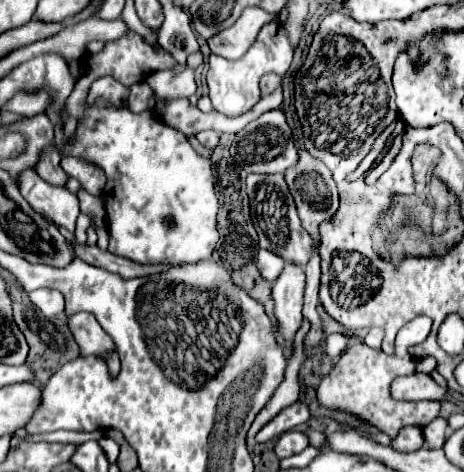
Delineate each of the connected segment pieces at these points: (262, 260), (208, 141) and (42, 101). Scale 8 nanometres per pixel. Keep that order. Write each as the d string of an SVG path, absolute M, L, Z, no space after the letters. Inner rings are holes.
M260 250L257 254L257 268L260 270L260 274L264 276L264 280L270 280L274 282L278 278L278 274L282 272L284 268L284 260L268 250Z
M206 130L206 132L198 132L196 134L196 138L198 138L198 142L202 144L202 146L206 146L206 148L214 148L216 144L218 144L218 138L220 138L220 134L218 132L214 132L214 130Z
M16 94L14 102L8 102L4 110L14 114L24 114L24 116L34 116L44 112L44 106L50 104L52 102L48 102L48 94Z

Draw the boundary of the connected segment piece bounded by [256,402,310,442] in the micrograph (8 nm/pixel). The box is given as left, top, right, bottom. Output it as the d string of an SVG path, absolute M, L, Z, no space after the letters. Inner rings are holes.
M294 402L292 406L284 408L276 418L272 418L258 434L256 434L256 442L268 442L268 440L274 440L276 436L300 426L300 424L306 424L310 420L310 410L304 402Z

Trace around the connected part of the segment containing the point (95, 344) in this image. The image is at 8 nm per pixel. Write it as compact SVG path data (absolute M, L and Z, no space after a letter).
M78 312L68 320L68 326L80 348L80 356L96 356L100 360L106 360L110 352L116 352L112 338L104 332L104 328L92 314Z

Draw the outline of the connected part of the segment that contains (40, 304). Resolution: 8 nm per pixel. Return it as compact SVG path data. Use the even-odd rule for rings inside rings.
M40 288L30 292L30 300L36 304L37 310L42 310L46 318L51 318L64 312L64 296L52 288Z

